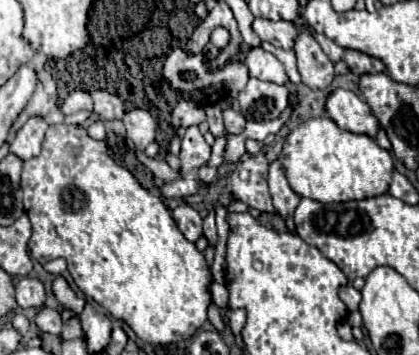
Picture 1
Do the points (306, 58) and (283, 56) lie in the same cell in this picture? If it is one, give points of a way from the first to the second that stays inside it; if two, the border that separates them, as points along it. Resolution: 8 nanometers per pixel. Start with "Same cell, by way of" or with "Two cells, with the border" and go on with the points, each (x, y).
Two cells, with the border (294, 49), (296, 53), (296, 64), (301, 76), (301, 82)

